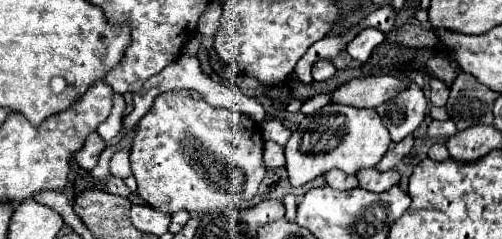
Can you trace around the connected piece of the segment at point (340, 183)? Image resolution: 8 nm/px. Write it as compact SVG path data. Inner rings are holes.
M330 170L324 174L324 180L330 188L334 190L352 190L358 186L358 180L356 176L350 176L350 174L344 174L342 170Z

